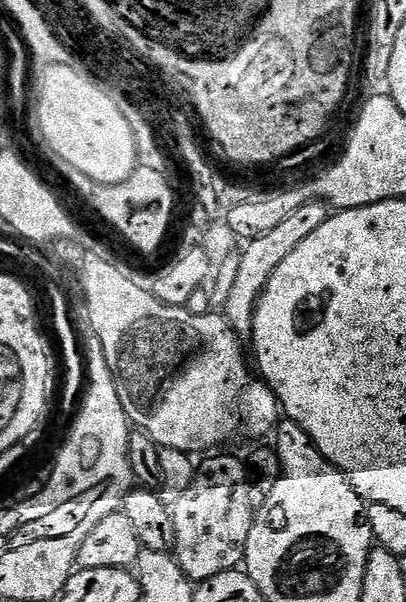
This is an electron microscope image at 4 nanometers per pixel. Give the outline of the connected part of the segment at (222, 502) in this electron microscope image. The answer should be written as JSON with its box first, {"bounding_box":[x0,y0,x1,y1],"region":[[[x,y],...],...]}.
{"bounding_box":[172,453,256,584],"region":[[[222,453],[211,454],[206,457],[211,459],[197,464],[191,484],[172,506],[175,529],[172,556],[195,584],[235,570],[245,560],[248,533],[256,514],[250,501],[252,476],[247,464],[234,455],[218,454]]]}

